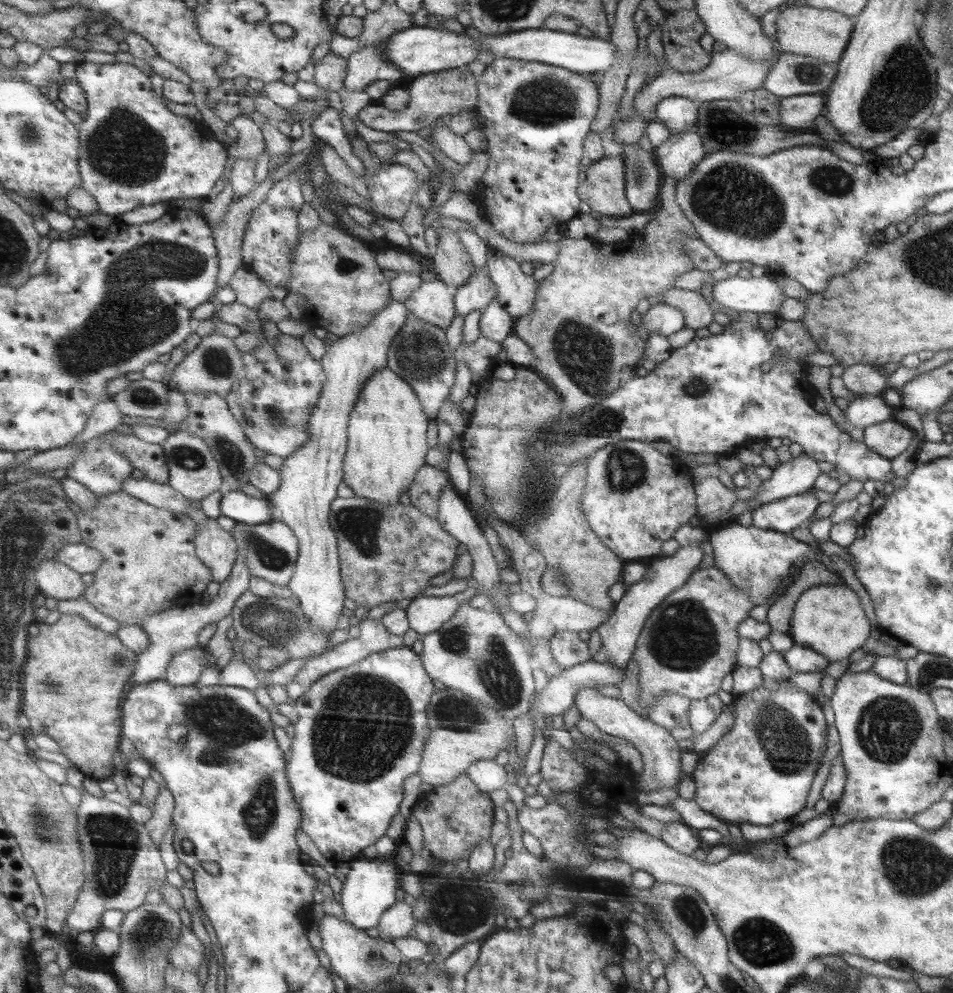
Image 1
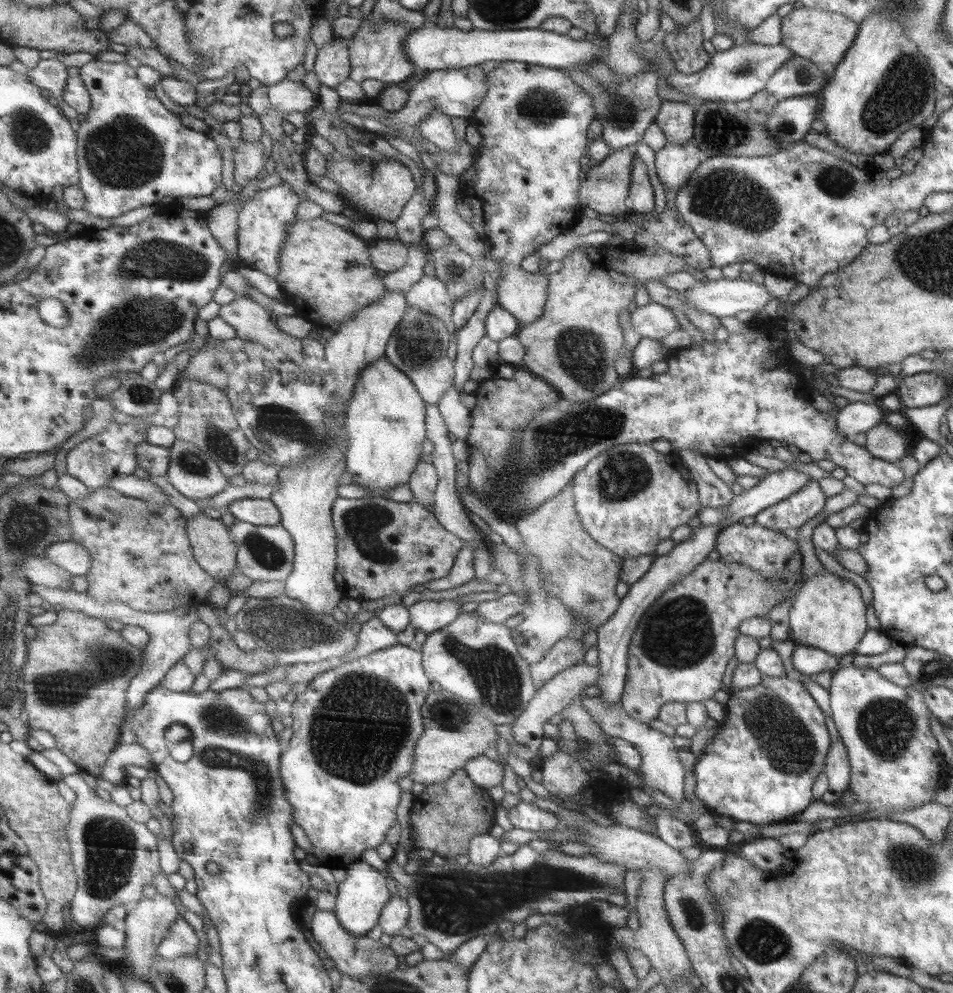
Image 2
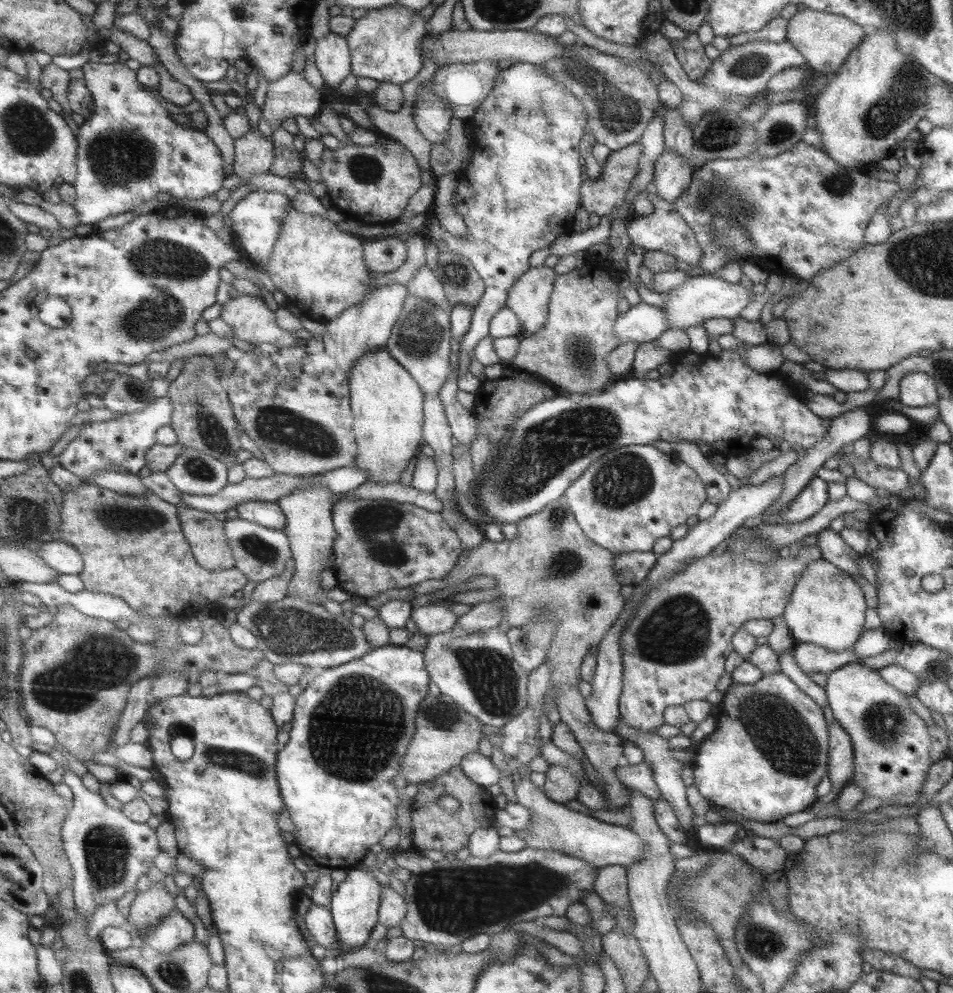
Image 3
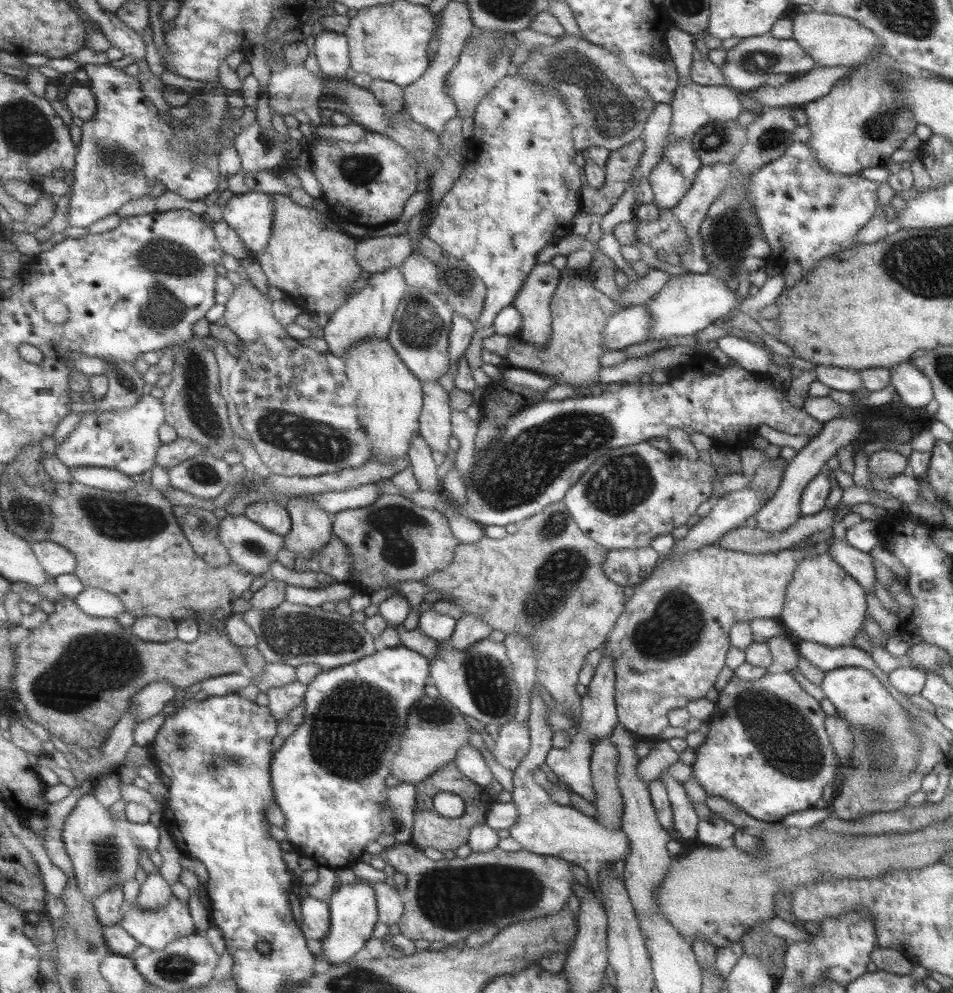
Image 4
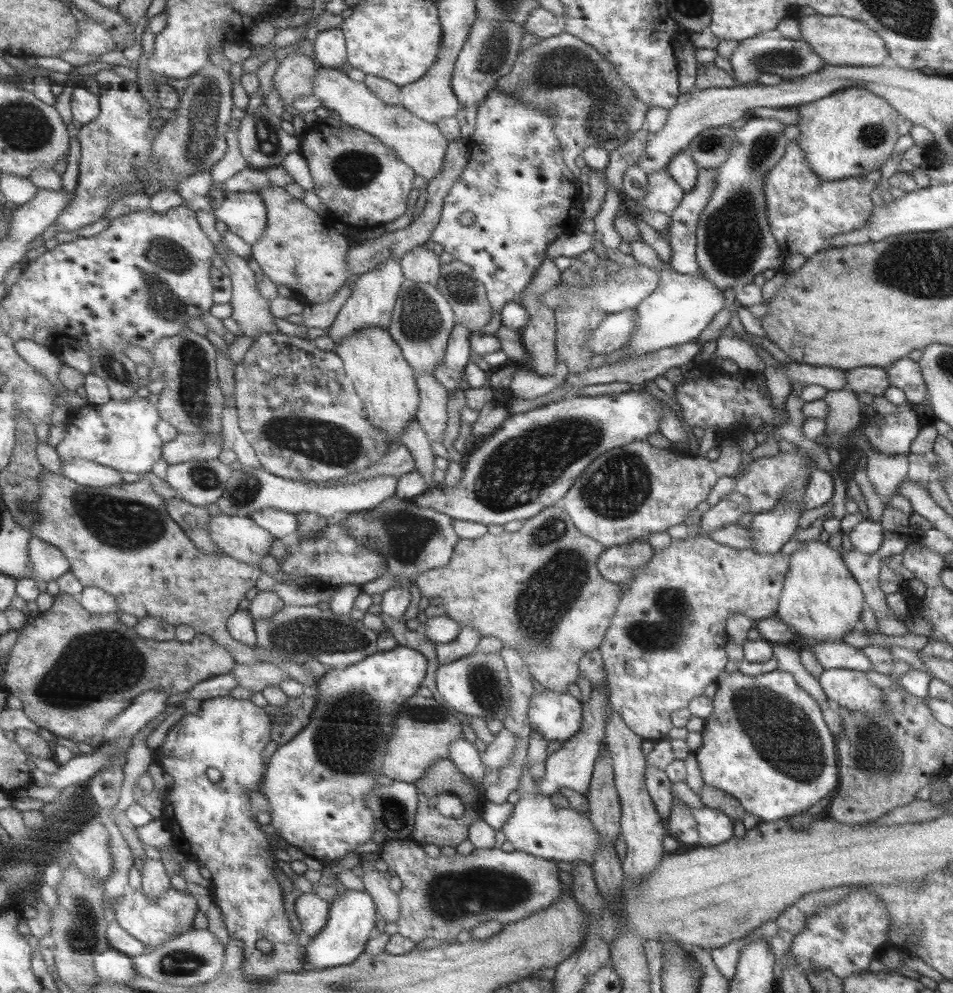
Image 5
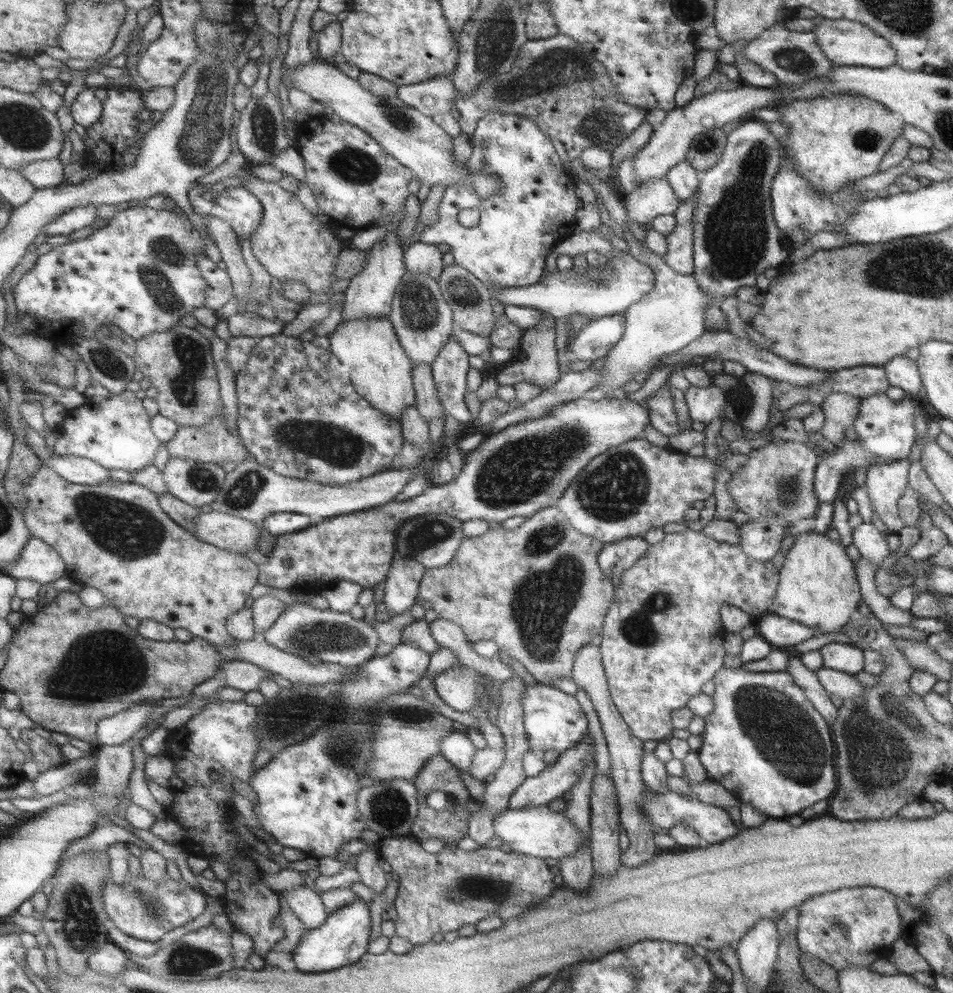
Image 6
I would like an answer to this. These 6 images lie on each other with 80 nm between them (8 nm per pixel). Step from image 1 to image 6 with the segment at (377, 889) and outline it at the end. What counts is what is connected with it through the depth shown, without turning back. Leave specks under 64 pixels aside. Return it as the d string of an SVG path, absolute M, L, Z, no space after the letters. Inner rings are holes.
M355 897L349 904L330 912L321 926L305 930L305 940L291 952L295 968L301 972L318 973L355 963L368 949L370 926L369 902Z

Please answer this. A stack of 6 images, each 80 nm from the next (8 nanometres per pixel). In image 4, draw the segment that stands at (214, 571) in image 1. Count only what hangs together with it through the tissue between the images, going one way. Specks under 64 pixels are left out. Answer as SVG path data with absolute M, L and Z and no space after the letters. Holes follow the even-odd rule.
M172 506L172 513L189 541L193 552L208 566L227 566L232 563L228 550L221 544L217 531L219 520L212 511L193 506ZM185 514L193 514L199 521L191 528L185 521Z

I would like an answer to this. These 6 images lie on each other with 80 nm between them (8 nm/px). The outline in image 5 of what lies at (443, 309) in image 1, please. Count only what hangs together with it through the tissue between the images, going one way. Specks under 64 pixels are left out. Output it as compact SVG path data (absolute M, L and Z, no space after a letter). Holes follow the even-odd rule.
M416 246L400 261L401 271L407 280L417 284L436 286L440 275L439 257L424 247Z

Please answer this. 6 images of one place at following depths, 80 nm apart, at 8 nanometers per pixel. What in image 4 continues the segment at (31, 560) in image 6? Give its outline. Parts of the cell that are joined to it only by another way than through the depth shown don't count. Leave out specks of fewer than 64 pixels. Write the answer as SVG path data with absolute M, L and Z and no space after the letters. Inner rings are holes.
M49 539L32 543L33 550L44 564L45 570L53 577L59 574L74 574L76 560L74 554L64 546Z

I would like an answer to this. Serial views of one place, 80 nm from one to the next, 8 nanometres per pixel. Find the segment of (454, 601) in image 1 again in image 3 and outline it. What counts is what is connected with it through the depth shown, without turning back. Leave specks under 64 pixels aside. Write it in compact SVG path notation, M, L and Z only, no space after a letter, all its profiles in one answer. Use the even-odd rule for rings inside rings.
M427 604L426 606L417 606L412 608L410 620L415 623L415 627L425 636L433 636L433 634L445 634L449 632L457 623L457 616L445 608L444 604Z

